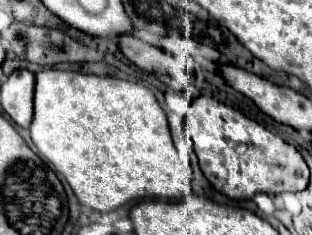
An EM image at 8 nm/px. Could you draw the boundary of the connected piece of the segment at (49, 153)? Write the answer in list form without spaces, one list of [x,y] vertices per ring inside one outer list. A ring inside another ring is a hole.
[[[41,70],[35,74],[35,116],[29,130],[37,150],[67,178],[77,200],[93,210],[111,212],[139,198],[181,200],[191,194],[191,174],[177,156],[167,116],[155,94],[141,84],[111,76]]]

